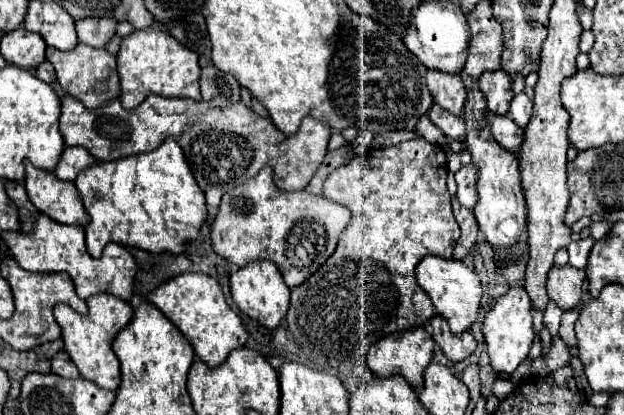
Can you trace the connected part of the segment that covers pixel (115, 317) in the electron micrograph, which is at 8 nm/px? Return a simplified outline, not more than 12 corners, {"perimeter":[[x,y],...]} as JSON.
{"perimeter":[[90,297],[88,315],[56,305],[66,351],[80,375],[116,391],[112,341],[130,323],[130,303]]}

